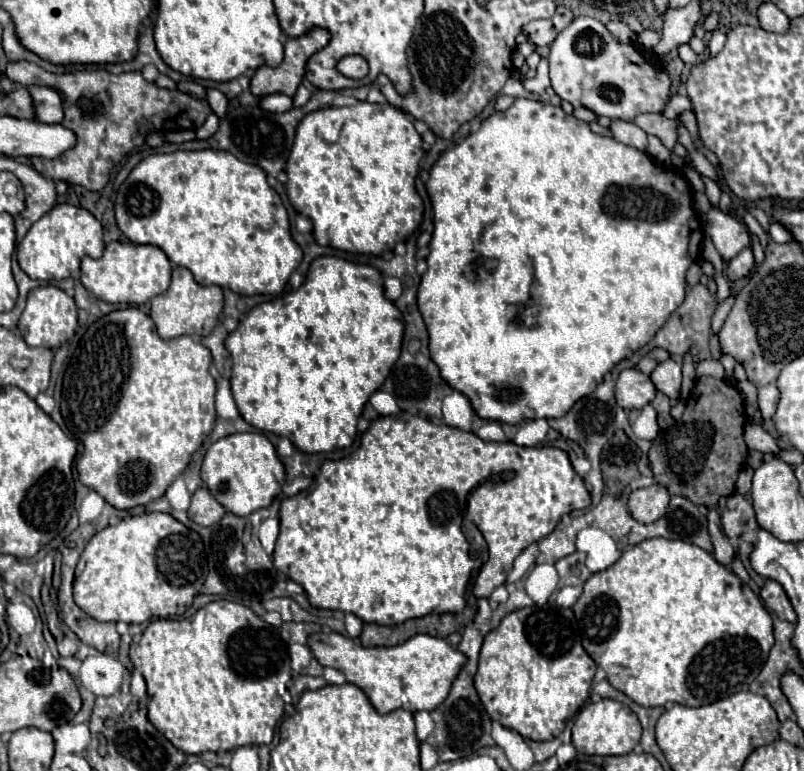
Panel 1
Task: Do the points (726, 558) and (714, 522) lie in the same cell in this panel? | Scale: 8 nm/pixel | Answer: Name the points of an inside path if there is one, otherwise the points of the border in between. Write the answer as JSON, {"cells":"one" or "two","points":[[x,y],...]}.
{"cells":"one","points":[[719,540]]}

